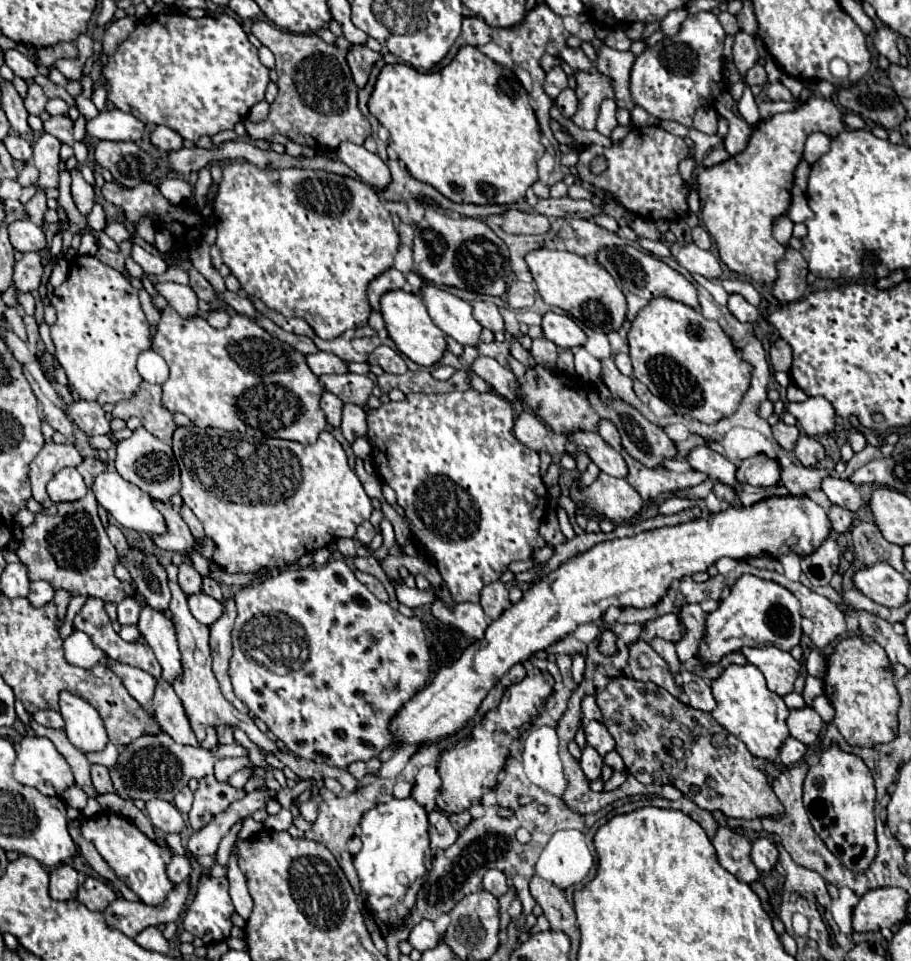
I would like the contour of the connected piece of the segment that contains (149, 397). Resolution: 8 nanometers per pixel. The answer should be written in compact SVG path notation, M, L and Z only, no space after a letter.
M141 382L137 396L119 402L113 408L113 418L129 420L131 416L137 416L145 430L157 436L163 442L171 442L173 430L177 424L173 422L173 416L165 406L161 406L161 386L159 384L147 384Z

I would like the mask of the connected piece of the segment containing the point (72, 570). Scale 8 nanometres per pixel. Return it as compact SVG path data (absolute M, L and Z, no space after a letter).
M85 458L77 470L87 484L85 498L77 502L59 502L45 512L35 514L35 524L23 528L23 542L17 548L17 556L27 566L29 580L47 580L55 590L63 588L73 596L85 594L119 604L123 598L133 596L135 588L131 582L121 582L115 576L117 550L107 538L107 532L97 516L95 494L89 490L89 486L93 486L93 478L105 472L105 466L95 458Z

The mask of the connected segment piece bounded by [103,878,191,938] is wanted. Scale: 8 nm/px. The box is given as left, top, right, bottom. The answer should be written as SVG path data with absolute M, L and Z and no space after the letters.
M191 878L177 884L167 900L159 906L147 906L143 902L129 902L125 898L117 898L105 908L105 920L111 928L121 930L125 936L139 934L141 930L157 924L169 924L175 922L185 906L185 900L191 890Z

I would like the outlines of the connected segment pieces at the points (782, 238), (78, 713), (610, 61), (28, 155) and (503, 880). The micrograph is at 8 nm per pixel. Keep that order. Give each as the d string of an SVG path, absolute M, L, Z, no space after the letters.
M779 216L775 222L773 222L773 236L779 244L787 246L789 238L791 238L791 232L793 232L793 222L787 218L787 216Z
M61 692L59 706L67 738L75 748L81 752L101 752L107 746L109 738L103 720L89 702L69 692Z
M601 46L597 52L597 70L605 74L613 86L615 102L619 108L633 110L635 102L629 94L629 70L635 62L633 52L619 52L609 46Z
M9 134L9 136L5 138L5 146L7 146L9 154L13 156L13 160L23 162L23 164L27 164L27 162L33 160L31 144L29 144L25 138L21 138L21 136L17 136L17 134Z
M487 870L485 878L483 878L483 888L499 898L499 896L503 896L509 890L507 876L501 870Z

